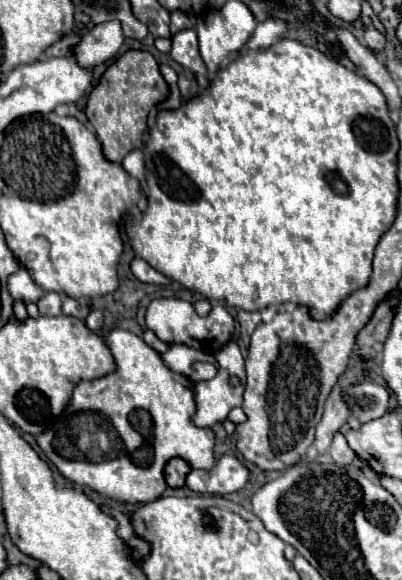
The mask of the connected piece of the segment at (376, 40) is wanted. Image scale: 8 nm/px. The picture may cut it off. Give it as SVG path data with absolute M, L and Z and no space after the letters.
M369 26L367 30L365 30L365 34L363 34L363 42L365 42L365 46L367 48L371 48L373 52L381 52L383 48L385 48L385 36L381 34L381 32L377 32L373 26Z

